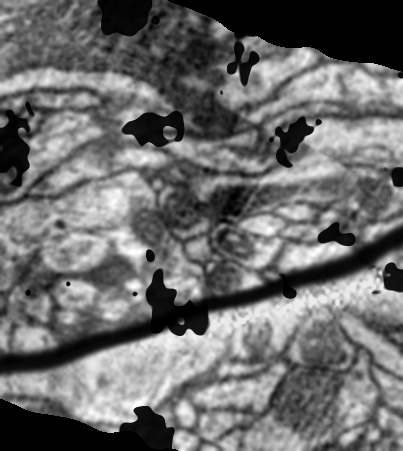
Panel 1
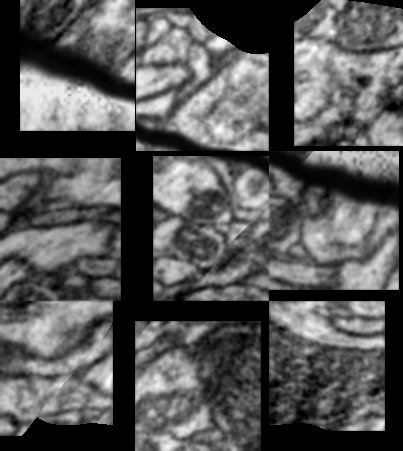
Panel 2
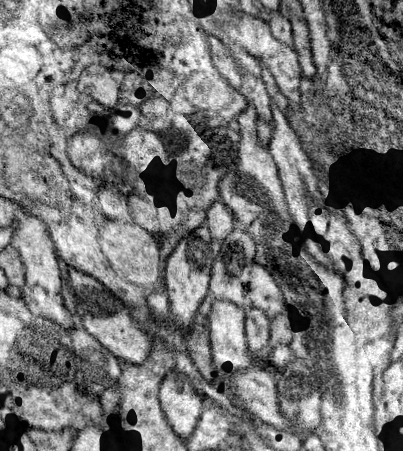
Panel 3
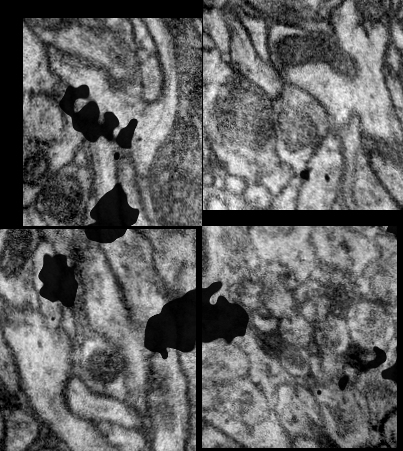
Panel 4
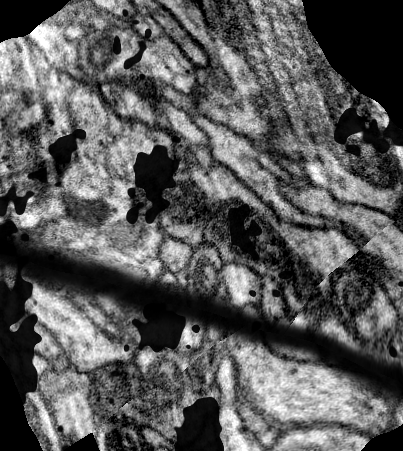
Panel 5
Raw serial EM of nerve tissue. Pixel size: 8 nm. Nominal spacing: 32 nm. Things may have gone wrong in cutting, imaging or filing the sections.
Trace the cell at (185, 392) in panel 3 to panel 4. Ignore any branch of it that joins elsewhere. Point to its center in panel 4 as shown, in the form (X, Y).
(399, 181)

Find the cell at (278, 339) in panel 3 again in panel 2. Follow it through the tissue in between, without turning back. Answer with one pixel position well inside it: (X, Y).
(113, 289)

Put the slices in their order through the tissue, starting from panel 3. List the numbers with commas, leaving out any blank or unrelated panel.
3, 5, 1, 2, 4

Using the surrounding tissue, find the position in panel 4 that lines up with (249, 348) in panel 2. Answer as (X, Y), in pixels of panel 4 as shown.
(161, 183)

